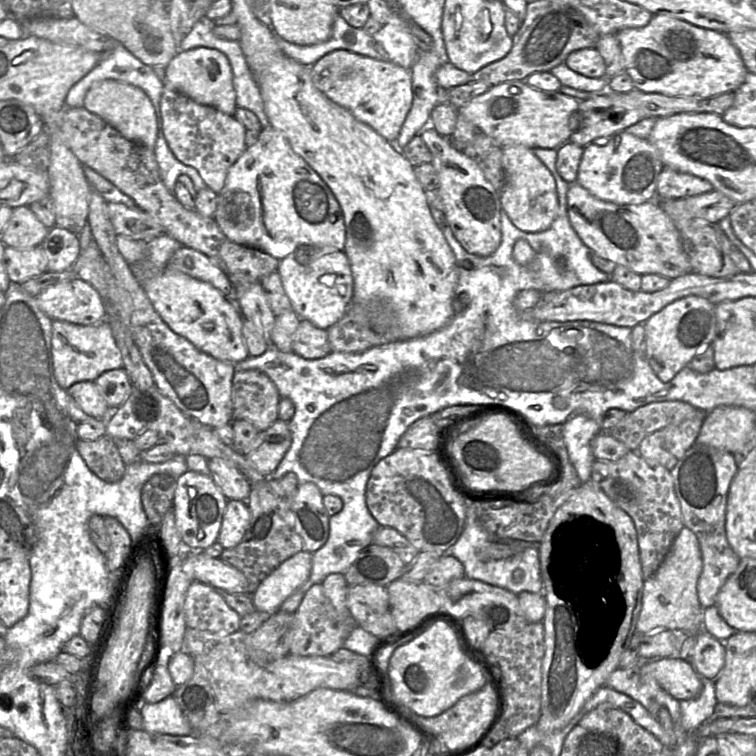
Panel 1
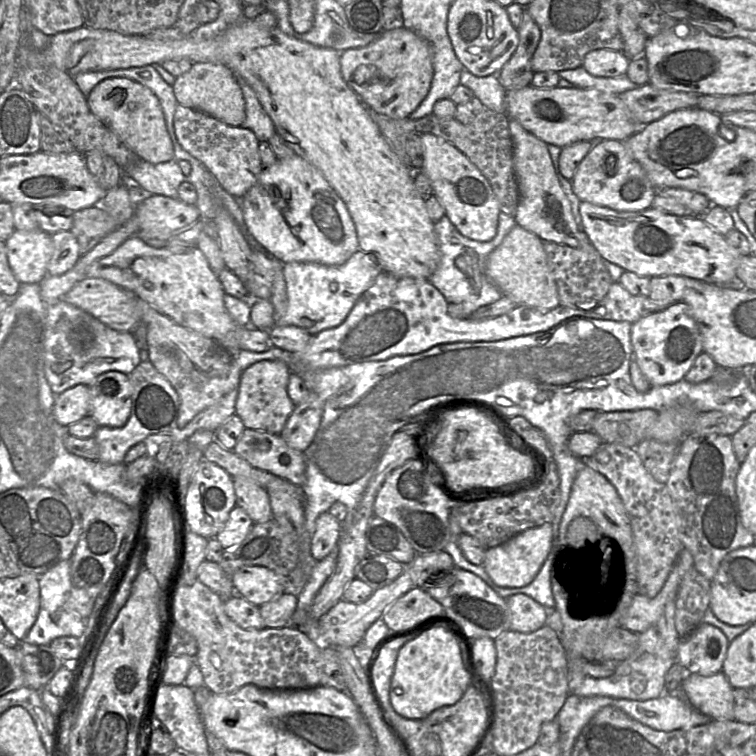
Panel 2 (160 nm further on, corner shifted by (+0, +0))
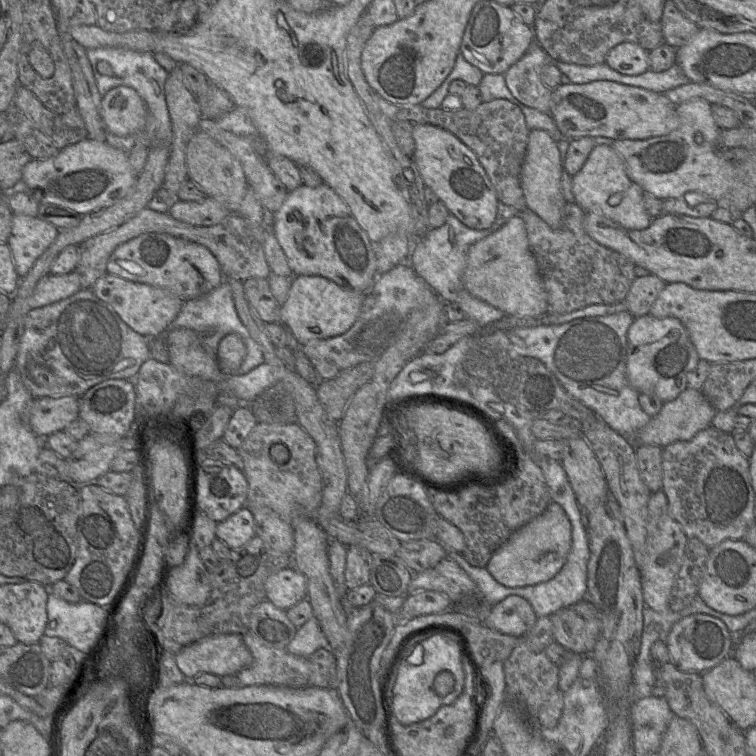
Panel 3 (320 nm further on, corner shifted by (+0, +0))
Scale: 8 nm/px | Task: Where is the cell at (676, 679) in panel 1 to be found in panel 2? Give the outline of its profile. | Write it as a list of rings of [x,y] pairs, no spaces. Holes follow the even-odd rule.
[[[722,671],[709,676],[687,674],[680,690],[701,714],[712,720],[733,720],[734,689]]]

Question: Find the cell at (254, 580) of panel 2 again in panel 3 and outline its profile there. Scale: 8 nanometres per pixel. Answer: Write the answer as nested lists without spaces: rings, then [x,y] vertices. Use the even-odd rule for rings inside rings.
[[[289,566],[266,579],[265,592],[267,600],[286,610],[306,598],[306,578],[296,568]]]

